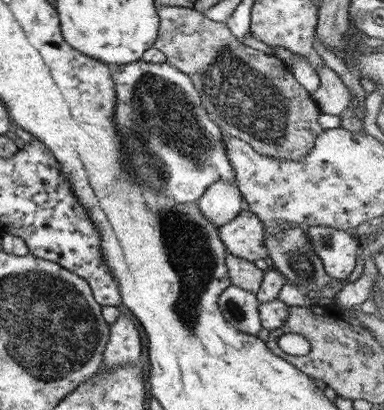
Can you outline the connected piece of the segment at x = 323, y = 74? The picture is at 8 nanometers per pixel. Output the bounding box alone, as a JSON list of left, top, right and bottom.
[310,64,353,116]

